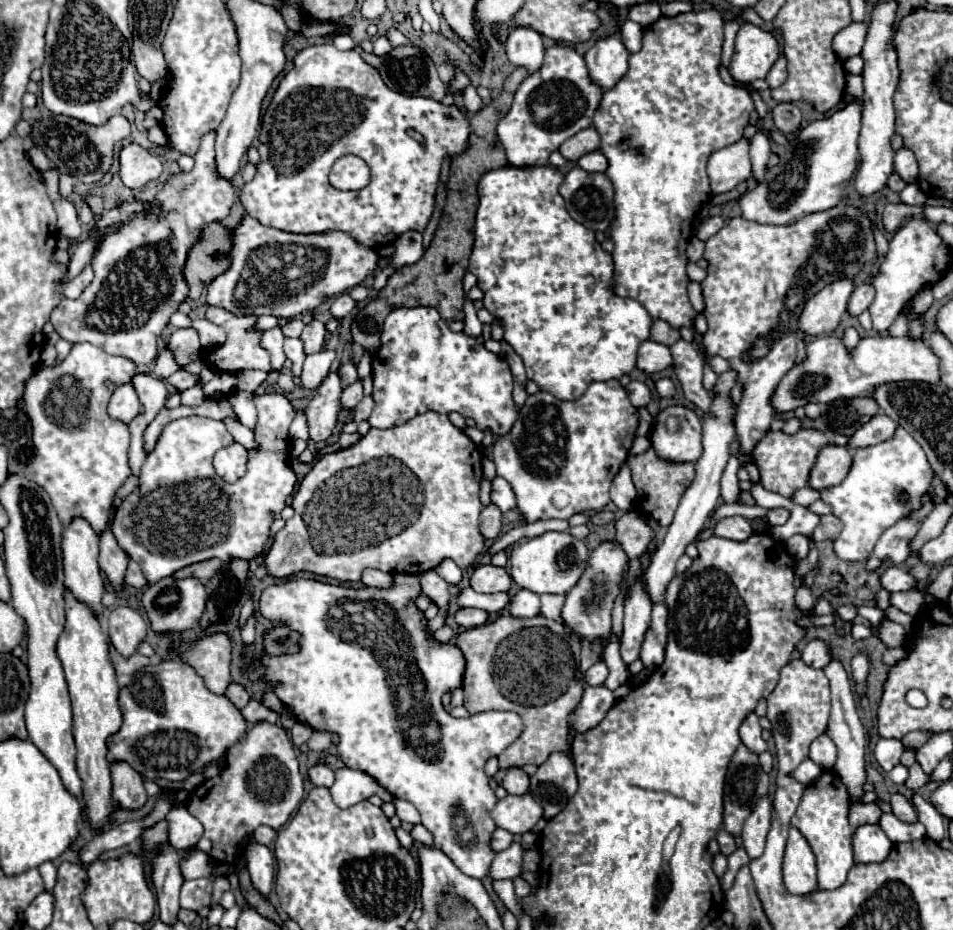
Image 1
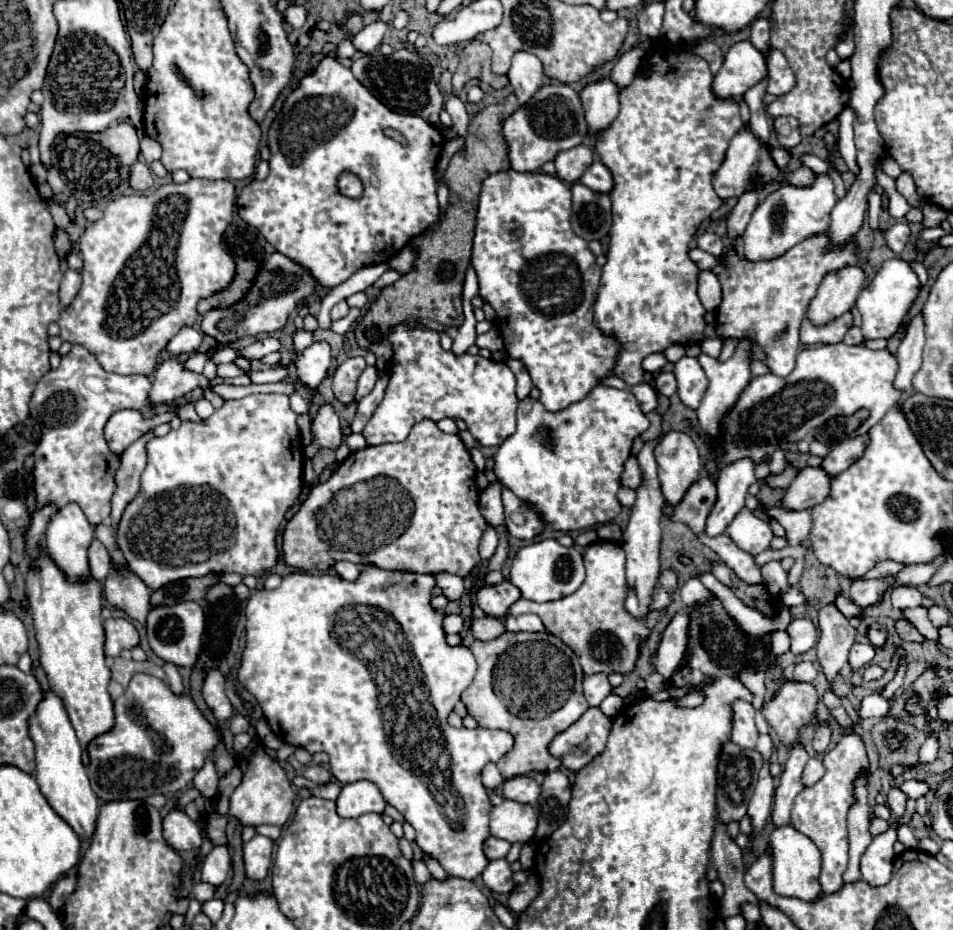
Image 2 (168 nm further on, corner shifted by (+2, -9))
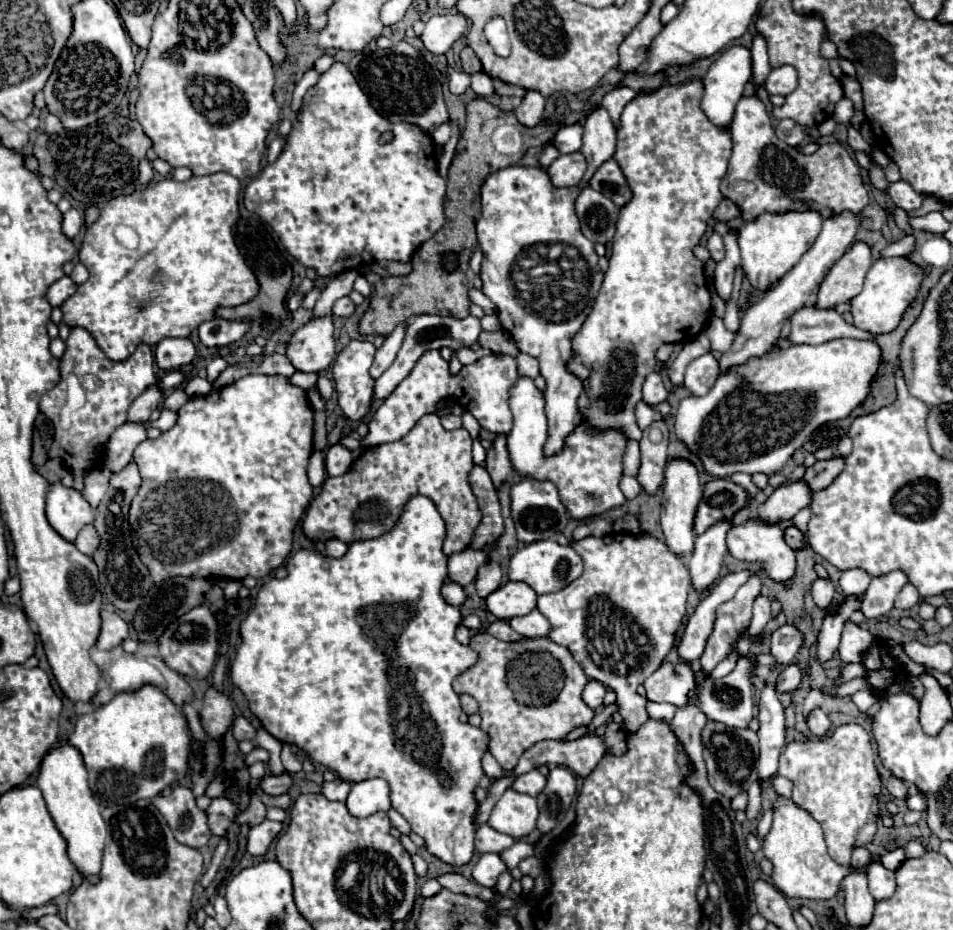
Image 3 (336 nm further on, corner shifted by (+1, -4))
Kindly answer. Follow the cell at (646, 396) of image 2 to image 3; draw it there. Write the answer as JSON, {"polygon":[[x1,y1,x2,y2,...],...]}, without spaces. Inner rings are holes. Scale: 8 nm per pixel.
{"polygon":[[652,372,644,382,644,398,642,400,650,406,656,406,656,404,664,402,666,398,668,398,668,392,664,388,662,376,658,372]]}

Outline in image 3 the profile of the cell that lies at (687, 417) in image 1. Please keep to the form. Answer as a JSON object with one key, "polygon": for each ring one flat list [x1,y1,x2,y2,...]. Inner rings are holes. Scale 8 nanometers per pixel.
{"polygon":[[672,460,666,466,666,482,664,482,664,500,662,500,662,530,666,538,666,546,680,560,688,558,694,548,694,516,696,508,702,500,702,486,698,480,696,468,688,460]]}

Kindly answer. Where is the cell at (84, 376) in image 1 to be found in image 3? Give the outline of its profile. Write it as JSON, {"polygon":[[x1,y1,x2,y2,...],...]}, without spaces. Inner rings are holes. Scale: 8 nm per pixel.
{"polygon":[[76,326,70,330,70,336,66,340,66,352,60,362,60,372,62,380,42,396,40,410,54,424,50,458,64,460,64,464,74,472,74,488,82,490,84,478,92,468,90,460,102,456,102,446,108,442,110,434,126,422,130,404,156,382,154,358,150,346,140,344,128,360,108,360,90,332]]}

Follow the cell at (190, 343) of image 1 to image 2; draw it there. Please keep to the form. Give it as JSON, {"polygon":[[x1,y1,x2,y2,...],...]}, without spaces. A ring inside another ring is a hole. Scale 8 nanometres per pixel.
{"polygon":[[169,357,167,361,163,361,153,377,153,389,149,393,149,401,151,405,171,405,175,403,175,399,183,397,185,393,189,393,195,387,205,387,211,383,231,383,235,386,249,385,249,377,241,375,231,379,221,379,216,376,214,379,205,379,203,375,197,375,189,369,185,369,185,363,181,357]]}

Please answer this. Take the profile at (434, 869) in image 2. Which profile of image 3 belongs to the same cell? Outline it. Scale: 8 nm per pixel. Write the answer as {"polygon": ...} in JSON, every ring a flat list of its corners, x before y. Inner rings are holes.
{"polygon":[[444,874,438,878,438,882,444,888,448,888,450,892,460,892,466,896,480,896,480,900,484,900,484,902,490,902,494,898,494,892,490,888,484,888,472,880,466,880,460,874]]}

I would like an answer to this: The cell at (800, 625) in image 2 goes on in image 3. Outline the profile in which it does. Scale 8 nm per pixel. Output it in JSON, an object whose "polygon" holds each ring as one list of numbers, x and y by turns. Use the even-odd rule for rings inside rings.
{"polygon":[[784,624,772,634,770,654,774,656,776,664,790,664,792,658,798,654,800,646,802,646,802,634,794,626]]}

